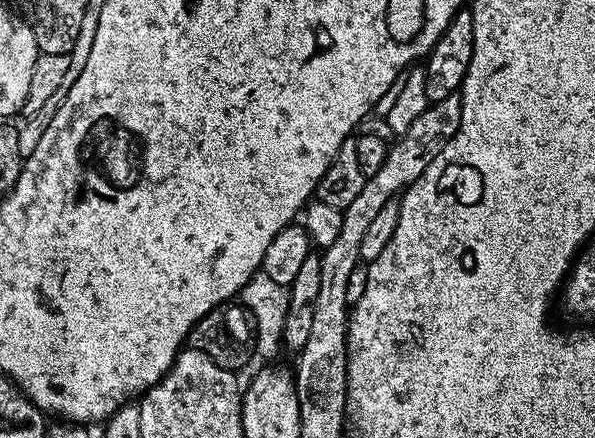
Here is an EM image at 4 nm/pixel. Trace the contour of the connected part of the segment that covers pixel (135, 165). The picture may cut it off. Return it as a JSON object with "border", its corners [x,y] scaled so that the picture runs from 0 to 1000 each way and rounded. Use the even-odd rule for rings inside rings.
{"border":[[[168,258],[168,267],[141,295],[141,313],[134,313],[134,331],[128,331],[128,377],[134,377],[134,413],[128,413],[128,441],[121,441],[121,450],[141,459],[141,413],[168,413],[168,422],[182,422],[188,441],[222,441],[222,432],[235,432],[235,413],[249,404],[249,331],[242,331],[242,313],[235,313],[229,295],[215,295],[202,267]],[[175,285],[195,285],[195,336],[178,336],[168,317]]]}

